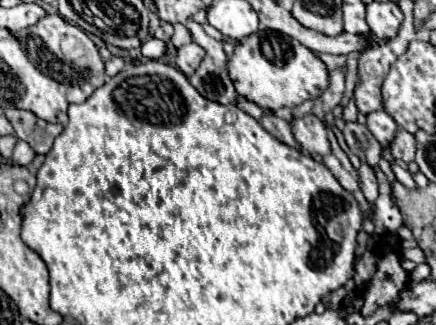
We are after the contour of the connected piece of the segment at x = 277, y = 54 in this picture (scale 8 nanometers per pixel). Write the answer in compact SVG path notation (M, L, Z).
M260 30L236 44L234 54L228 58L228 74L236 92L262 110L278 110L282 106L294 108L308 98L316 98L316 94L328 86L324 62L294 38L276 34L274 30Z

